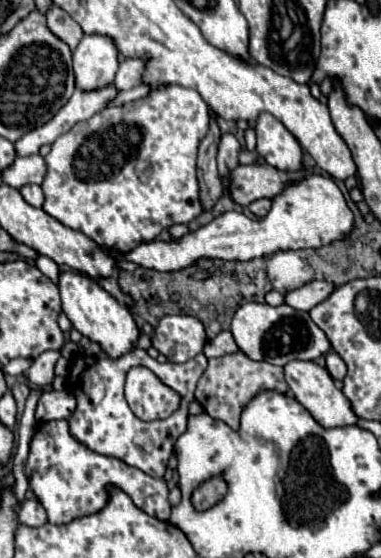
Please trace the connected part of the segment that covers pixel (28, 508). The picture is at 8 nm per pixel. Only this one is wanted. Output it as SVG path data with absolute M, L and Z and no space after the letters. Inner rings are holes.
M27 500L19 510L19 522L25 526L43 526L47 522L47 514L39 502Z

